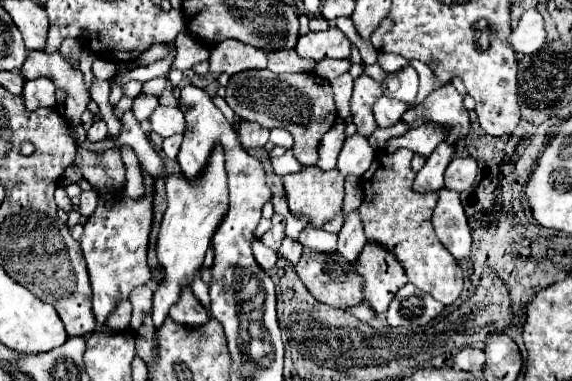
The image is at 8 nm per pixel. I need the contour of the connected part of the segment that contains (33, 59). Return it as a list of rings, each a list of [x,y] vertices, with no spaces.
[[[31,51],[27,57],[27,63],[23,63],[21,75],[25,79],[37,79],[37,77],[51,79],[59,89],[67,93],[65,119],[69,119],[75,125],[81,123],[81,115],[89,103],[85,77],[59,51],[57,53]]]

